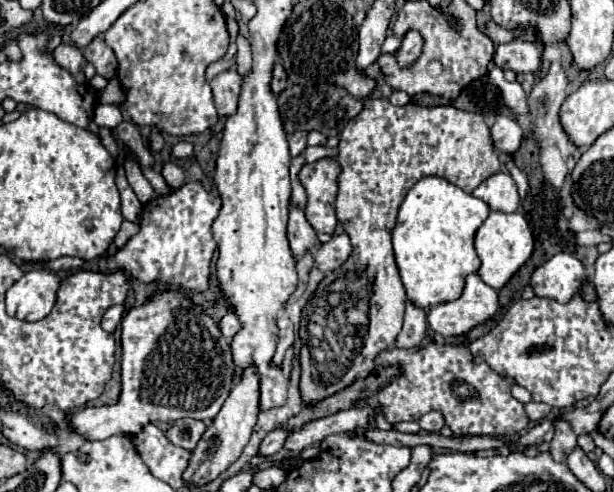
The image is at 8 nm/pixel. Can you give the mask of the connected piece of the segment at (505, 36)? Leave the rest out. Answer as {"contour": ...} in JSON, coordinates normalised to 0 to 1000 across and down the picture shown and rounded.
{"contour":[[[795,45],[795,69],[798,69],[798,77],[801,77],[805,89],[821,89],[821,85],[834,85],[844,73],[850,73],[853,69],[853,57],[844,53],[844,57],[834,57],[834,61],[821,61],[811,49]]]}

